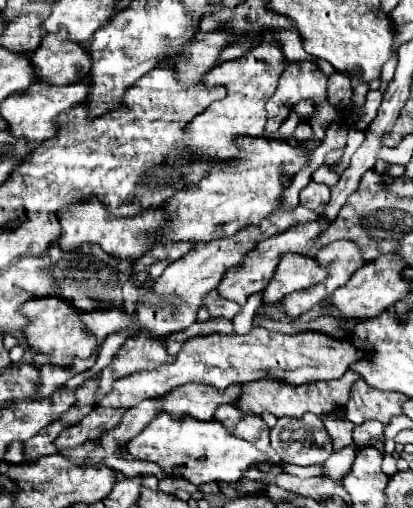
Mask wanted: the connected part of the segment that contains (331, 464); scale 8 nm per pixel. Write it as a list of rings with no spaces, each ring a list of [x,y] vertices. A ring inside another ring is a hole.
[[[352,443],[350,447],[342,449],[342,451],[334,451],[330,457],[323,463],[322,475],[332,477],[332,479],[340,480],[346,476],[346,473],[350,471],[350,465],[352,465],[352,459],[354,459],[354,453],[356,453],[356,445]]]

